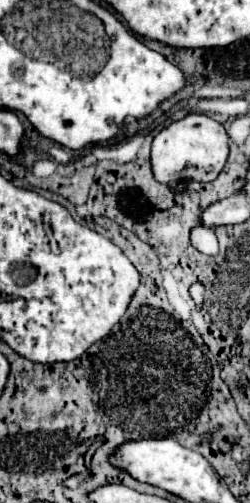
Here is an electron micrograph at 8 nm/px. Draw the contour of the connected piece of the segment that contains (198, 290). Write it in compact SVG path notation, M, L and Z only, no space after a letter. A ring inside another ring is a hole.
M193 282L193 284L189 286L189 296L193 298L197 310L201 310L201 306L203 306L203 298L205 298L205 286L203 286L201 282Z

